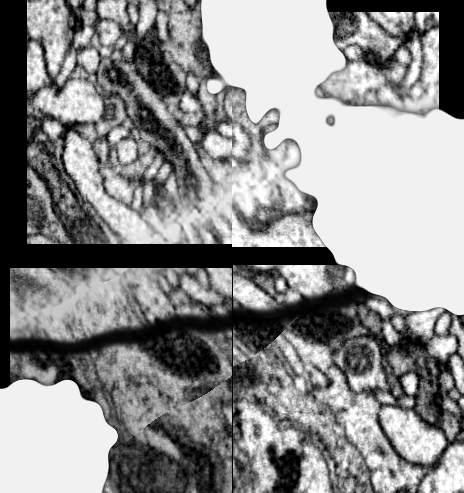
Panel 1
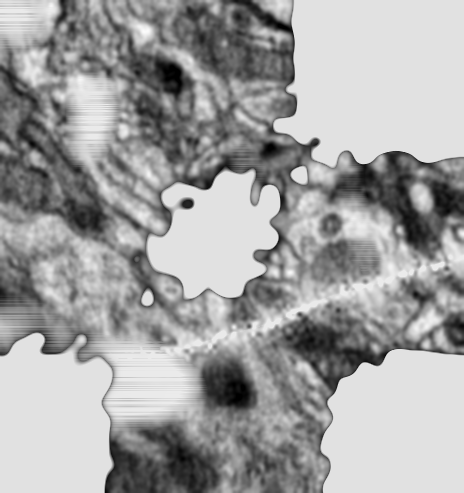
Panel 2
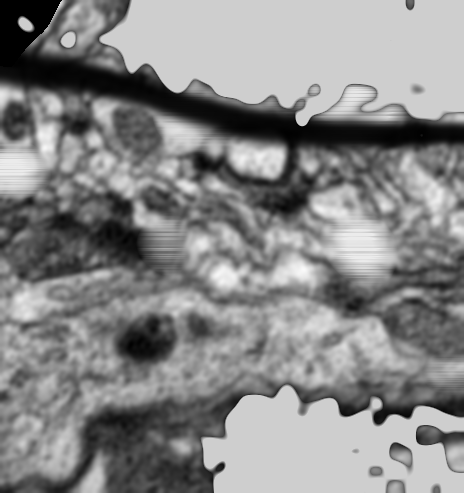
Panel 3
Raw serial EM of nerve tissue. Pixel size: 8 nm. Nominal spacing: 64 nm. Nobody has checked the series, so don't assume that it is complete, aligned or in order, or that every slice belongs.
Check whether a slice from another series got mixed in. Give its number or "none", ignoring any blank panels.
none

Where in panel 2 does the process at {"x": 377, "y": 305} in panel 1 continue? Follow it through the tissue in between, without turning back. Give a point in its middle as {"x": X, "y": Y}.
{"x": 377, "y": 332}

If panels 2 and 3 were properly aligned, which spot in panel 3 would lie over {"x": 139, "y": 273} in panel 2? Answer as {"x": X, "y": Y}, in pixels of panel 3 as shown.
{"x": 277, "y": 295}

